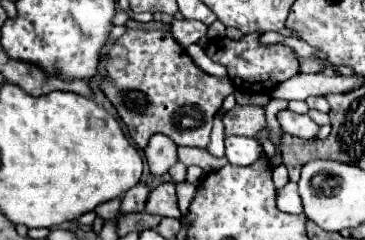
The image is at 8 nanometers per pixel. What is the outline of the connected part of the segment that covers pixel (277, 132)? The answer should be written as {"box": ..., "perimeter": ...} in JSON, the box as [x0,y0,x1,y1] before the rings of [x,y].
{"box":[266,100,288,146],"perimeter":[[[270,100],[270,102],[266,104],[266,122],[268,122],[268,128],[272,128],[270,140],[272,140],[276,146],[278,146],[278,138],[282,136],[280,124],[278,124],[278,120],[276,120],[276,114],[278,114],[280,110],[284,110],[286,106],[288,106],[286,100]]]}

